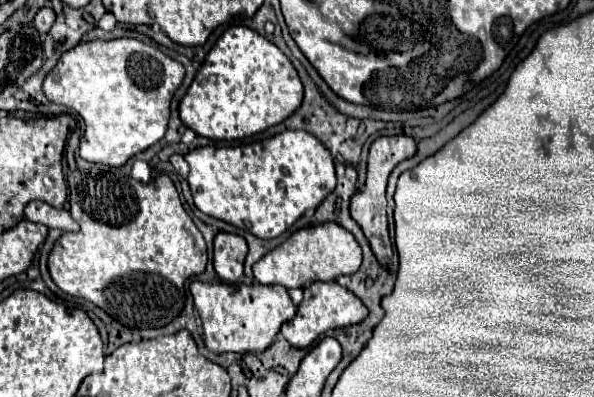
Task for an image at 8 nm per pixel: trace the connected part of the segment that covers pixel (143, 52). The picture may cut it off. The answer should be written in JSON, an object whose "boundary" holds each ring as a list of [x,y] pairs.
{"boundary":[[[94,39],[80,41],[74,49],[66,51],[56,67],[44,79],[44,95],[58,105],[64,105],[76,111],[86,125],[86,131],[80,139],[80,157],[92,163],[104,163],[112,167],[122,167],[130,157],[148,149],[160,141],[168,127],[170,101],[174,91],[184,79],[182,63],[166,57],[160,49],[150,47],[138,39]]]}

